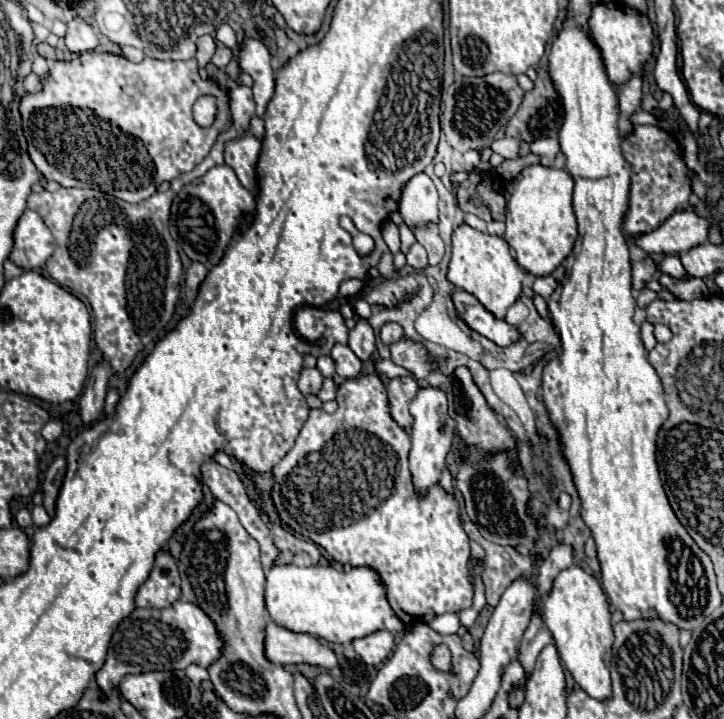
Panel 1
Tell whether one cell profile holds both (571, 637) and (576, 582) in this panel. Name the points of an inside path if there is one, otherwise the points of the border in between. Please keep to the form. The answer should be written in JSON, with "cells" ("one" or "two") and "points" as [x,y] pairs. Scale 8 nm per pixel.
{"cells":"one","points":[[574,609]]}

